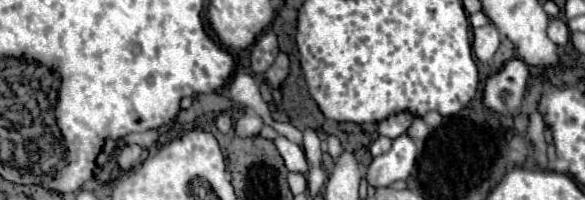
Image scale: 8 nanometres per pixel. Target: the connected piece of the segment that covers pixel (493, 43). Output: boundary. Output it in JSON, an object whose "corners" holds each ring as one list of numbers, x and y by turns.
{"corners":[[484,25,484,27,478,27,474,29,474,53,478,57,478,61,486,63,494,57,494,53,498,51,500,47,500,33,494,25]]}

